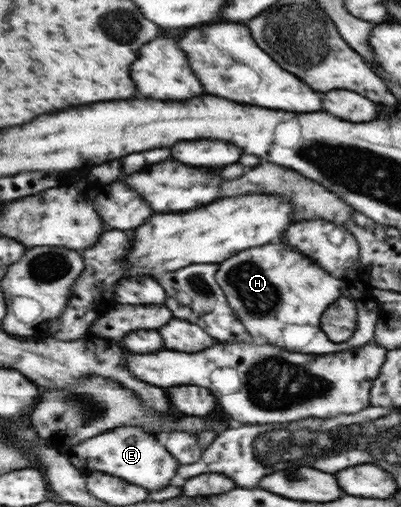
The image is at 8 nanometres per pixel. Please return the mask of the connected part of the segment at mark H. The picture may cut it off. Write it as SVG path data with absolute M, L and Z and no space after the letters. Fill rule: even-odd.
M281 246L239 252L239 256L232 256L220 264L216 279L236 317L256 340L269 340L270 345L291 352L324 355L363 346L374 340L377 323L384 316L370 289L365 292L351 290L345 280L333 278L312 258ZM341 296L349 296L358 304L358 329L347 342L337 343L323 332L321 314Z

